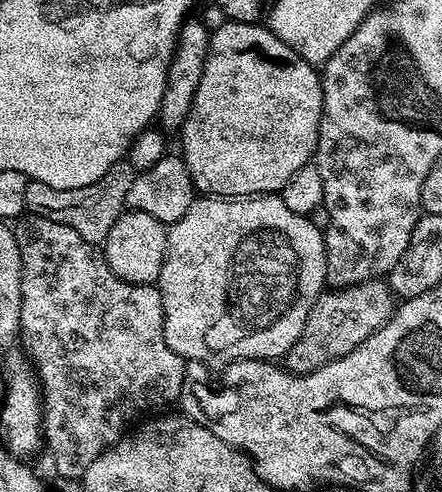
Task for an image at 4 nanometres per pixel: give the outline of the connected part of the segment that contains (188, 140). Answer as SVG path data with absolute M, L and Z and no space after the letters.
M224 21L224 26L214 27L211 34L211 43L207 49L205 68L201 72L201 84L197 84L197 92L193 96L193 108L189 108L189 116L185 120L181 131L183 137L183 150L181 157L183 163L189 168L189 176L193 180L196 191L216 198L249 198L256 194L275 194L282 191L283 185L303 166L314 159L318 147L319 125L323 115L323 83L321 74L316 67L300 58L289 44L285 44L266 25L259 26L255 22Z

